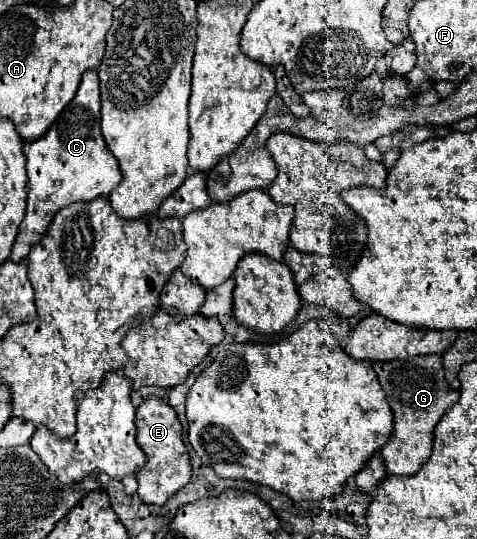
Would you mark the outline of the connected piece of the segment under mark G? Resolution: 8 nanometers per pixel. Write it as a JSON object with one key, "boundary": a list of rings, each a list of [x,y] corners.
{"boundary":[[[439,354],[415,356],[403,362],[375,362],[373,368],[393,410],[393,436],[381,450],[387,474],[413,476],[431,456],[433,428],[441,420],[441,416],[459,400],[459,392],[453,390],[445,380]]]}

